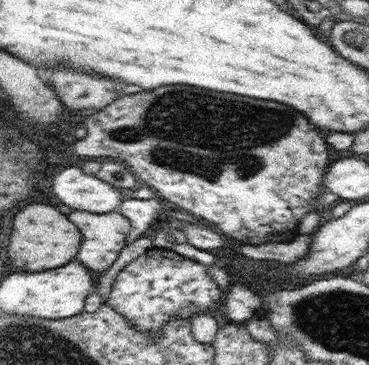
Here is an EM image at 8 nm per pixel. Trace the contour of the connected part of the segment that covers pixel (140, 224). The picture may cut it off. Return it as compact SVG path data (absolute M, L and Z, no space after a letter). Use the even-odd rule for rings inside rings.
M155 197L147 200L131 198L121 201L117 210L131 223L125 246L131 244L150 228L151 222L157 220L157 216L164 211L164 208L162 200Z

